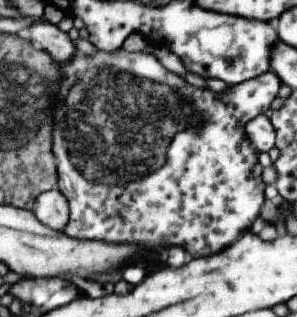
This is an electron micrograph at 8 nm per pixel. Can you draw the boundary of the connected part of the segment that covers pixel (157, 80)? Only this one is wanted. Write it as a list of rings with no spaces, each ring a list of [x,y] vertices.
[[[122,46],[115,47],[111,52],[99,51],[93,49],[87,57],[81,52],[73,53],[73,57],[67,61],[67,64],[57,63],[61,71],[61,85],[59,91],[53,96],[53,135],[51,135],[51,151],[56,160],[56,185],[59,193],[63,194],[65,201],[68,203],[68,219],[63,233],[71,239],[81,241],[105,241],[105,243],[129,243],[135,247],[141,247],[145,257],[137,257],[133,263],[141,265],[143,269],[153,269],[159,261],[159,255],[171,247],[183,247],[191,257],[205,257],[211,253],[221,251],[223,247],[231,244],[241,234],[249,230],[251,223],[259,215],[261,206],[265,201],[263,189],[265,184],[261,180],[262,167],[257,162],[257,152],[249,143],[245,136],[243,127],[251,118],[257,117],[277,96],[277,91],[281,87],[280,79],[267,70],[261,75],[253,77],[239,85],[231,87],[221,87],[220,89],[209,90],[208,88],[197,88],[185,82],[182,77],[168,71],[163,67],[160,61],[149,53],[127,53]]]

